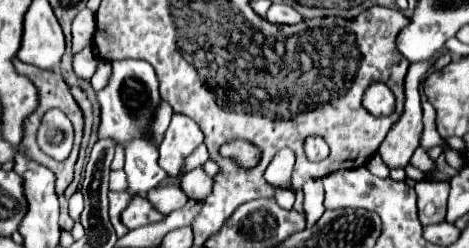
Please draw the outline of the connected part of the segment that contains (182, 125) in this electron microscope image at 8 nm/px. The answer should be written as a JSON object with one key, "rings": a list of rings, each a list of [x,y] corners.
{"rings":[[[172,114],[170,128],[160,144],[160,166],[170,174],[176,176],[182,166],[184,158],[192,154],[204,142],[204,134],[194,120],[184,114]]]}

